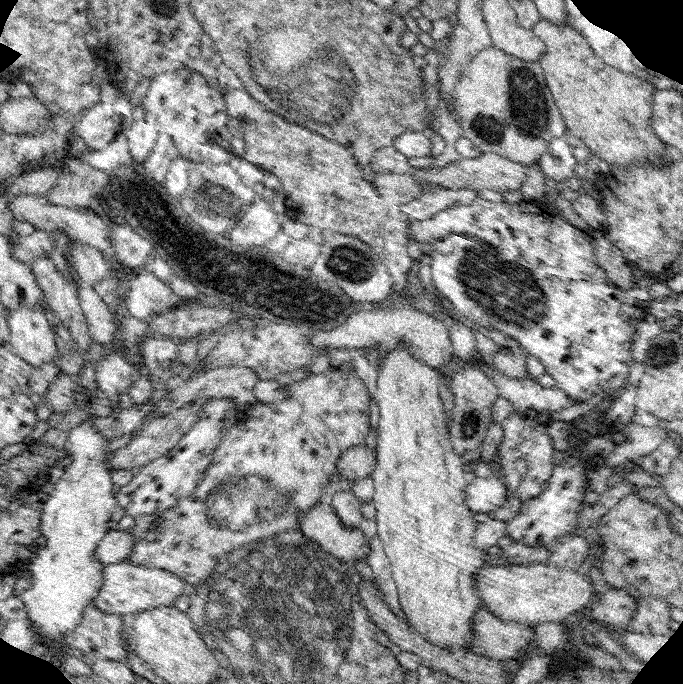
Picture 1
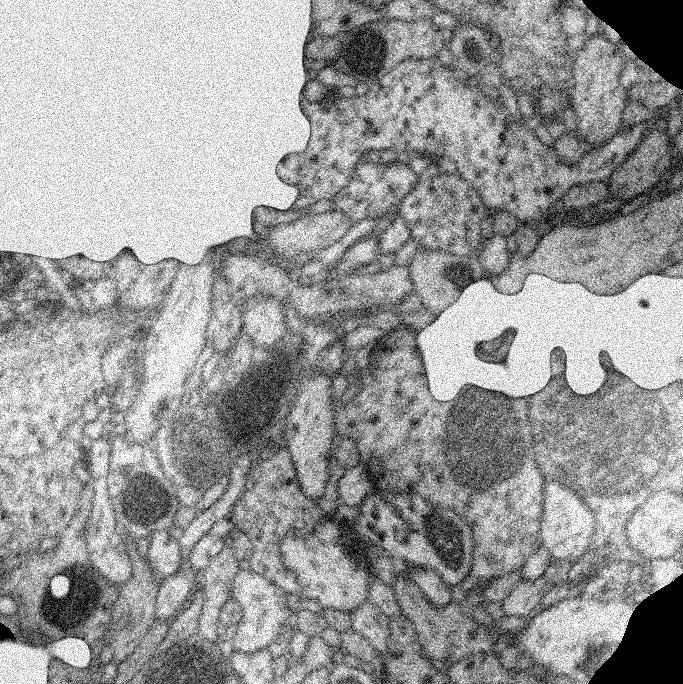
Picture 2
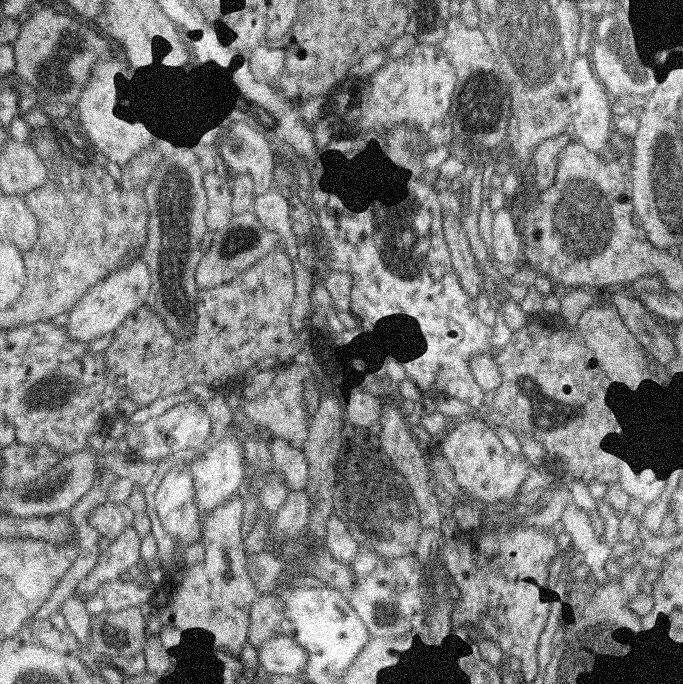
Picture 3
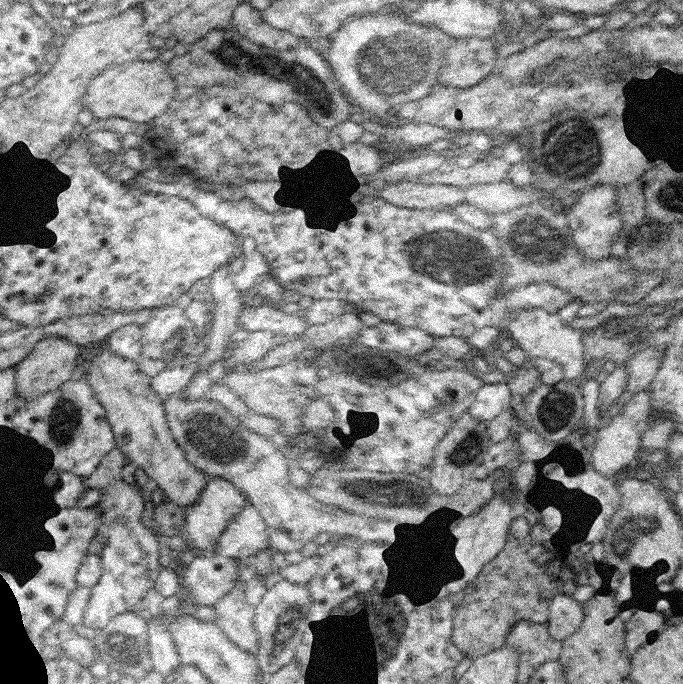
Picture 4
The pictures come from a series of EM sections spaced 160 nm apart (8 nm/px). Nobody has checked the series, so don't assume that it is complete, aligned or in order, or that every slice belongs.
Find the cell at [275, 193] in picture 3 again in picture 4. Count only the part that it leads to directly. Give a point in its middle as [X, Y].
[491, 400]

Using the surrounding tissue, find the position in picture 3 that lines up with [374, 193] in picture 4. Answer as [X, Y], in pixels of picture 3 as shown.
[467, 289]

